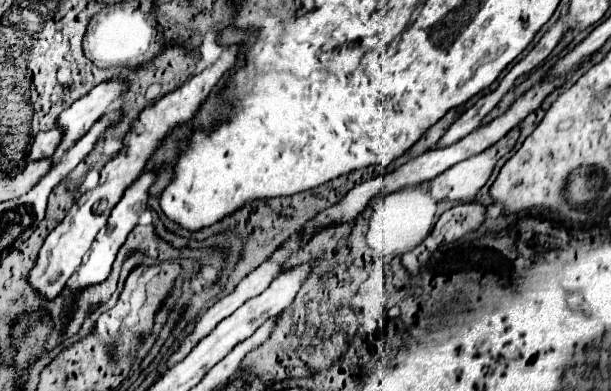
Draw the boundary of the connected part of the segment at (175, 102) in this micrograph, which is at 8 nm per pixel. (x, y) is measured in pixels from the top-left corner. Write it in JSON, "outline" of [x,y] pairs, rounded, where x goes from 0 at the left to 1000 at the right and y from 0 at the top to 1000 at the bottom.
{"outline":[[[386,118],[367,128],[360,138],[360,148],[340,169],[337,179],[331,179],[327,189],[321,189],[314,205],[301,210],[295,225],[288,225],[285,235],[265,246],[255,266],[236,276],[226,297],[226,307],[216,312],[209,343],[200,358],[200,379],[196,389],[173,414],[173,425],[164,435],[164,465],[154,486],[137,491],[124,522],[111,537],[108,558],[75,604],[62,665],[56,675],[56,685],[46,701],[46,726],[69,752],[75,767],[88,767],[101,737],[108,731],[111,711],[128,691],[128,680],[134,675],[134,660],[144,650],[160,588],[173,573],[183,532],[193,522],[193,512],[200,506],[203,486],[229,450],[229,440],[236,435],[239,409],[249,399],[249,389],[255,384],[255,373],[265,363],[265,353],[272,348],[272,338],[278,338],[285,322],[308,312],[321,281],[327,276],[327,266],[340,251],[344,230],[357,215],[357,205],[363,194],[370,194],[376,179],[383,179],[390,164],[386,153]]]}

